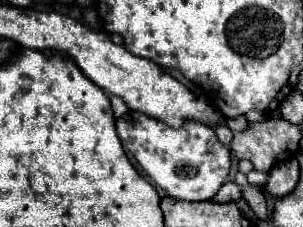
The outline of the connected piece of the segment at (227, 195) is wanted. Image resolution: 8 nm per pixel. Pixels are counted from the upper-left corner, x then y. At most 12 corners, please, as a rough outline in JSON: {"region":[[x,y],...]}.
{"region":[[225,183],[211,201],[239,201],[235,183]]}

